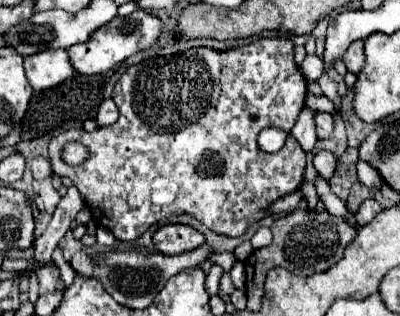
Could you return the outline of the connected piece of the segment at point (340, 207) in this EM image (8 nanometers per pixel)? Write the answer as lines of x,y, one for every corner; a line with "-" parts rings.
317,176
315,187
318,196
325,204
327,211
336,217
340,217
347,221
353,227
356,227
355,214
351,213
347,206
331,191
327,180
322,176

